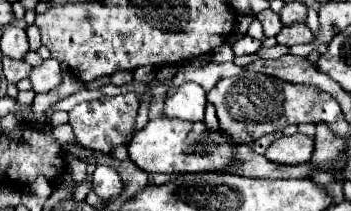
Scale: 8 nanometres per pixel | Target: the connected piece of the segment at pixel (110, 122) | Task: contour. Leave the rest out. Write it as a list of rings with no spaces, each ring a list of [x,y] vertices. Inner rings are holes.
[[[127,91],[125,95],[117,97],[103,95],[99,99],[75,105],[69,111],[69,125],[73,127],[79,145],[103,155],[111,155],[113,149],[117,149],[119,145],[129,145],[131,137],[135,135],[137,109],[139,109],[139,95],[135,91]]]

